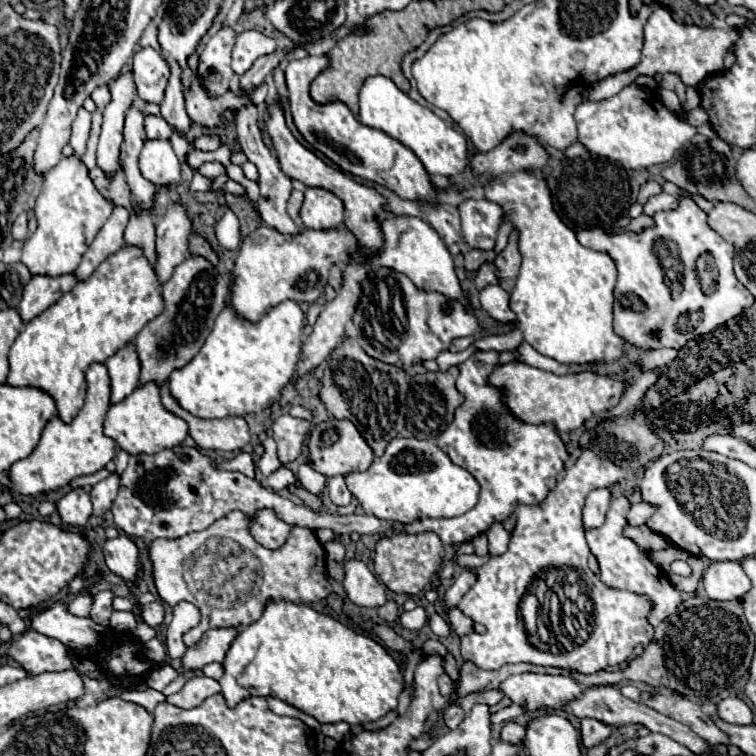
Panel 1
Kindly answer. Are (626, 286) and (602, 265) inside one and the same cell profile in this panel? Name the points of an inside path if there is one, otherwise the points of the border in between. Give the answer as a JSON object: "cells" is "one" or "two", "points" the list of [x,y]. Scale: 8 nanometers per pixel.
{"cells":"two","points":[[576,233],[578,242],[582,246],[605,252],[614,260],[617,268],[617,282],[613,291],[614,330],[616,334],[622,336],[629,343]]}

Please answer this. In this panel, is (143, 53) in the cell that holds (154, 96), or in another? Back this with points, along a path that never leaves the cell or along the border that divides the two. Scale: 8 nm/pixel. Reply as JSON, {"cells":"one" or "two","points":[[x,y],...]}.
{"cells":"one","points":[[142,87]]}

